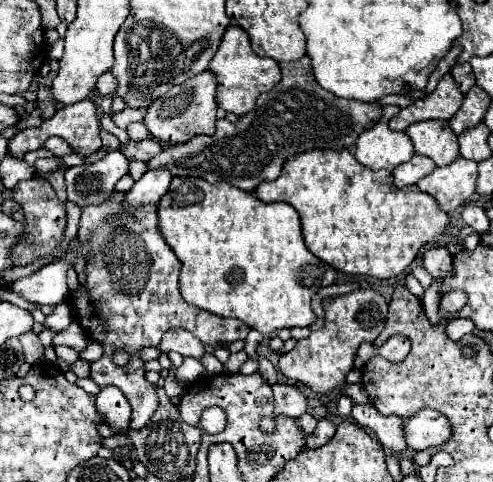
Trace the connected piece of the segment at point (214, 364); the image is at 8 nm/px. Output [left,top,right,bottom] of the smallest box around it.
[200,353,224,375]

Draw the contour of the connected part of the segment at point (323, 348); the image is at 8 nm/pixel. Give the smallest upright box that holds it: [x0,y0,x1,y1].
[278,289,388,393]

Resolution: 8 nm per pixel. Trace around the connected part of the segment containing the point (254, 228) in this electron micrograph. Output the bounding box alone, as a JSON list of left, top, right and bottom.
[158,177,338,335]

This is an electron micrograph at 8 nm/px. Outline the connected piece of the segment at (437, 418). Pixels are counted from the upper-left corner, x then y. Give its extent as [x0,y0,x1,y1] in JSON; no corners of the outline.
[402,409,450,451]

